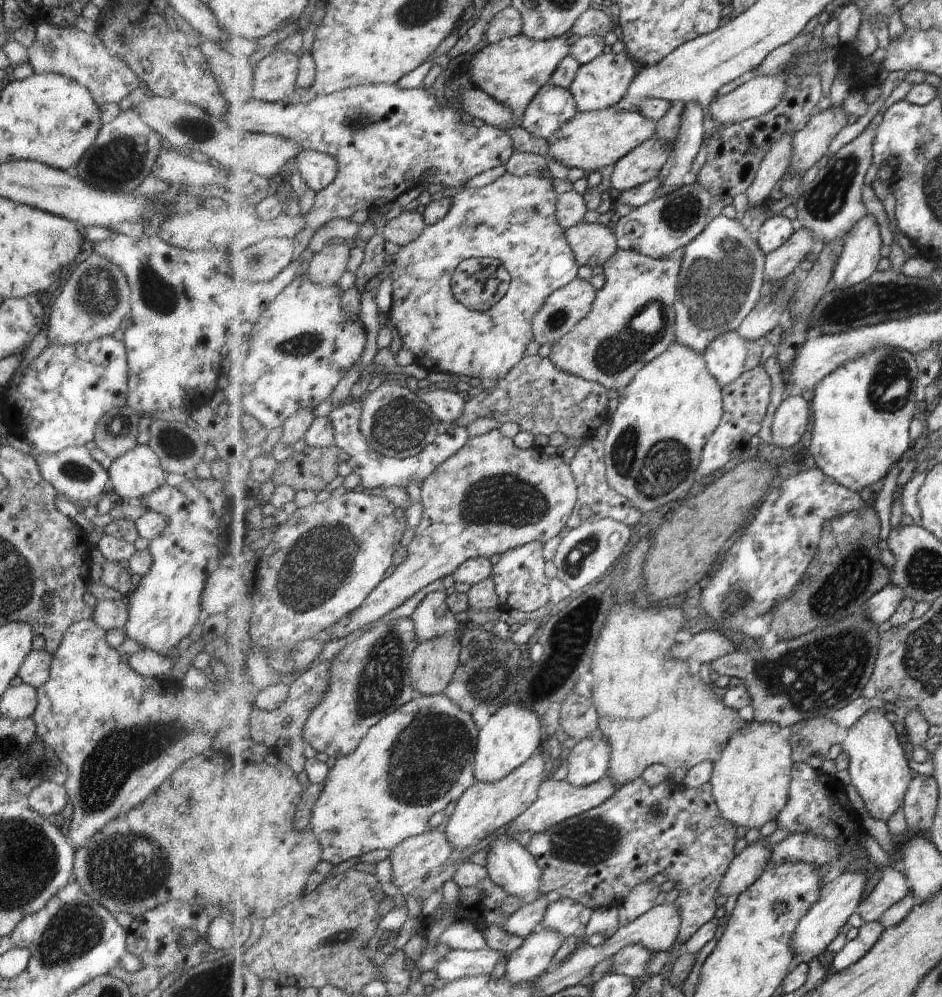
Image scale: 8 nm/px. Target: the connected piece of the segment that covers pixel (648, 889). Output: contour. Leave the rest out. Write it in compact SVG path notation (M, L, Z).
M653 880L637 885L628 895L623 904L618 908L620 923L627 926L655 906L655 900L661 892L661 885Z

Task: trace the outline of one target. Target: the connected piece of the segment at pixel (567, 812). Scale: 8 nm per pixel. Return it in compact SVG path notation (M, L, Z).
M613 777L602 778L599 782L586 787L571 784L566 778L562 781L547 779L539 791L539 798L525 812L516 818L507 831L511 837L516 837L519 832L544 833L549 832L551 826L558 825L568 818L579 816L588 810L601 806L607 802L620 788Z

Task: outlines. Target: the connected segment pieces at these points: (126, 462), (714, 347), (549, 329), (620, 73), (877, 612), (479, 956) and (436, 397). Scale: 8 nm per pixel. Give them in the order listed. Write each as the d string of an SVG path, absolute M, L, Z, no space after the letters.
M135 443L135 446L132 446L127 452L114 458L106 471L108 474L108 489L120 496L121 500L128 498L130 502L138 502L143 495L158 489L164 483L167 474L159 466L157 455L147 443Z
M729 331L718 336L710 342L709 348L704 354L711 374L720 382L721 386L727 386L741 378L746 371L746 360L749 356L749 342L738 331Z
M578 277L547 297L546 304L534 316L534 340L552 345L560 341L594 308L597 291L587 279Z
M605 52L586 65L581 65L569 89L578 102L579 111L602 111L617 106L626 97L636 76L637 68L629 54Z
M889 584L866 602L865 612L875 624L883 624L890 620L905 599L906 594L900 586Z
M489 947L478 951L467 949L448 949L446 957L438 962L437 970L433 970L443 981L454 981L460 978L489 975L499 960L503 960L502 951Z
M421 384L416 393L419 398L422 398L431 406L440 420L447 420L448 423L454 424L465 408L466 401L463 400L463 396L451 390L438 389L437 387L430 390L424 384Z

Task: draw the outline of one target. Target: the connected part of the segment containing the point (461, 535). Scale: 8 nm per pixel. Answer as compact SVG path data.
M499 429L471 437L457 454L447 460L437 472L431 473L422 484L423 520L407 546L406 559L396 567L392 575L383 579L359 609L330 626L331 636L346 639L355 631L381 621L391 611L413 598L419 590L439 578L452 575L469 559L502 555L531 541L549 542L568 526L567 521L577 505L578 483L571 465L565 464L559 455L547 456L536 447L521 450L512 439L503 436Z

